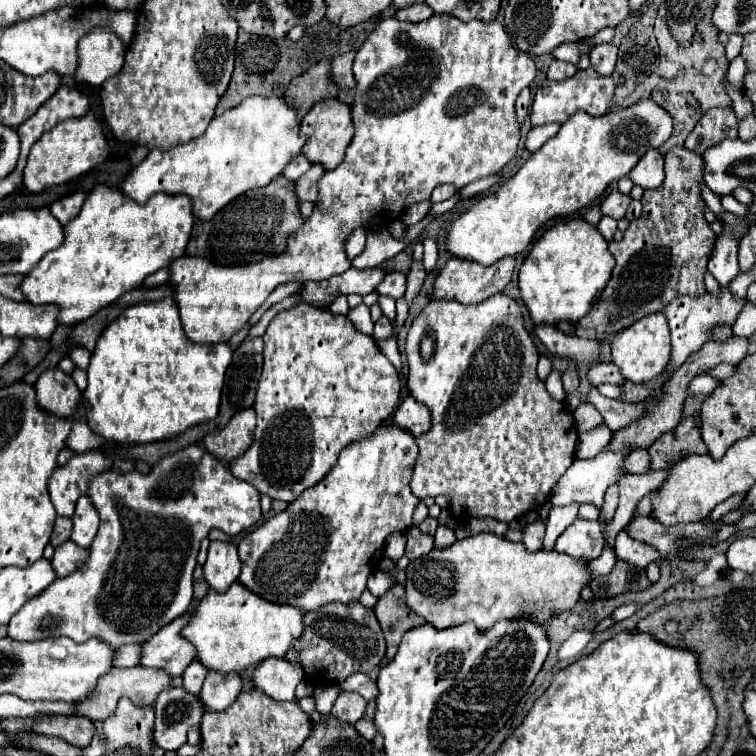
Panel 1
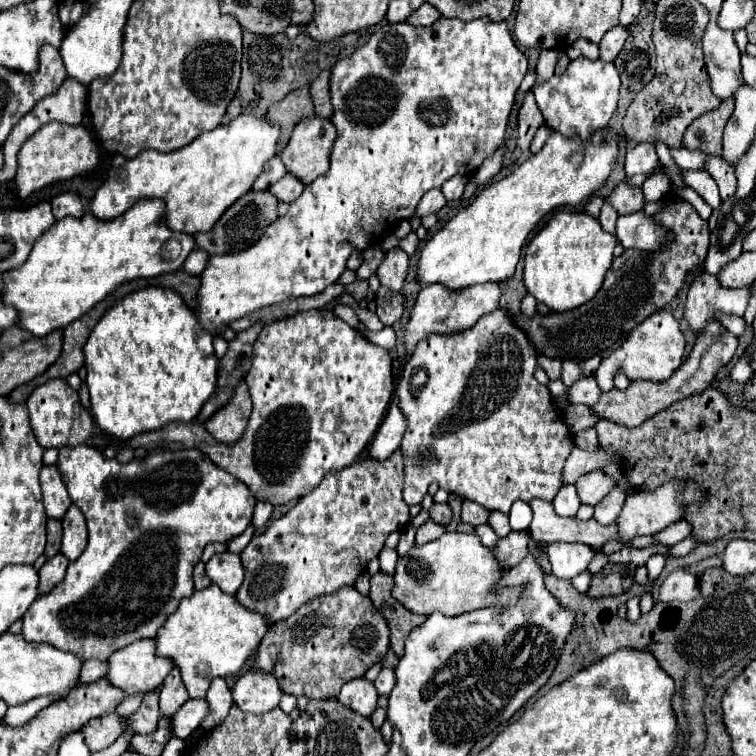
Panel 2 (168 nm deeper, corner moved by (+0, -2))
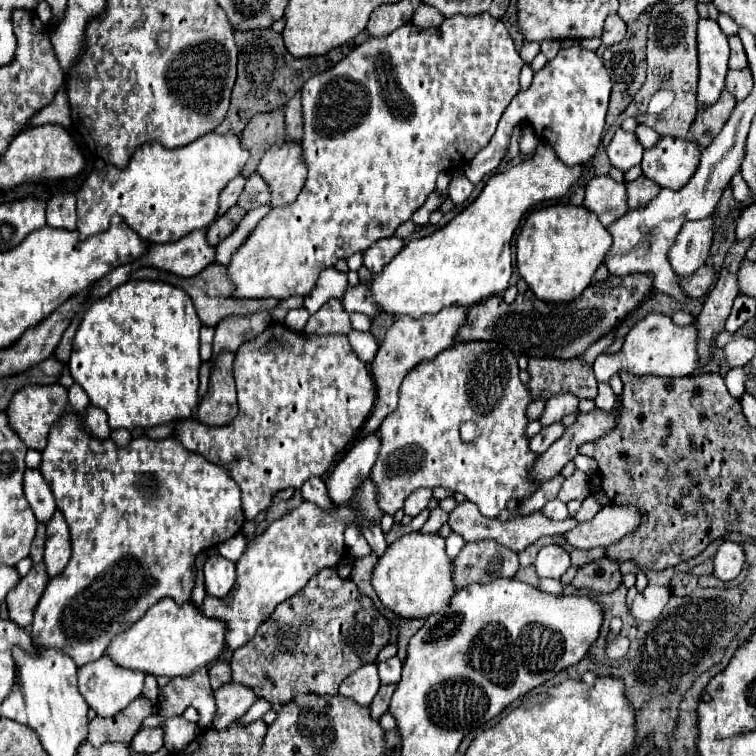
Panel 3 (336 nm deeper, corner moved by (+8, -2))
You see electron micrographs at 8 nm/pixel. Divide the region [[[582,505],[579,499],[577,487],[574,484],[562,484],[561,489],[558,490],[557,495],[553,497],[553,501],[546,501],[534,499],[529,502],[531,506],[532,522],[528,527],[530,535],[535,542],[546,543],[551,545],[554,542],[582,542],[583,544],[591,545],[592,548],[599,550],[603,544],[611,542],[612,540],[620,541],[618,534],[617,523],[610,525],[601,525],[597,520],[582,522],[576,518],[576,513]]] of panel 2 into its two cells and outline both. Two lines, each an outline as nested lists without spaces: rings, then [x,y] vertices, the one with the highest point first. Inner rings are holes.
[[[562,484],[557,495],[553,497],[552,506],[556,514],[564,517],[576,517],[579,507],[582,505],[579,499],[577,487],[574,484]]]
[[[534,499],[529,506],[533,517],[528,531],[535,542],[551,545],[554,542],[575,541],[599,550],[607,542],[620,541],[617,523],[601,525],[594,518],[582,522],[576,517],[559,516],[552,501]]]

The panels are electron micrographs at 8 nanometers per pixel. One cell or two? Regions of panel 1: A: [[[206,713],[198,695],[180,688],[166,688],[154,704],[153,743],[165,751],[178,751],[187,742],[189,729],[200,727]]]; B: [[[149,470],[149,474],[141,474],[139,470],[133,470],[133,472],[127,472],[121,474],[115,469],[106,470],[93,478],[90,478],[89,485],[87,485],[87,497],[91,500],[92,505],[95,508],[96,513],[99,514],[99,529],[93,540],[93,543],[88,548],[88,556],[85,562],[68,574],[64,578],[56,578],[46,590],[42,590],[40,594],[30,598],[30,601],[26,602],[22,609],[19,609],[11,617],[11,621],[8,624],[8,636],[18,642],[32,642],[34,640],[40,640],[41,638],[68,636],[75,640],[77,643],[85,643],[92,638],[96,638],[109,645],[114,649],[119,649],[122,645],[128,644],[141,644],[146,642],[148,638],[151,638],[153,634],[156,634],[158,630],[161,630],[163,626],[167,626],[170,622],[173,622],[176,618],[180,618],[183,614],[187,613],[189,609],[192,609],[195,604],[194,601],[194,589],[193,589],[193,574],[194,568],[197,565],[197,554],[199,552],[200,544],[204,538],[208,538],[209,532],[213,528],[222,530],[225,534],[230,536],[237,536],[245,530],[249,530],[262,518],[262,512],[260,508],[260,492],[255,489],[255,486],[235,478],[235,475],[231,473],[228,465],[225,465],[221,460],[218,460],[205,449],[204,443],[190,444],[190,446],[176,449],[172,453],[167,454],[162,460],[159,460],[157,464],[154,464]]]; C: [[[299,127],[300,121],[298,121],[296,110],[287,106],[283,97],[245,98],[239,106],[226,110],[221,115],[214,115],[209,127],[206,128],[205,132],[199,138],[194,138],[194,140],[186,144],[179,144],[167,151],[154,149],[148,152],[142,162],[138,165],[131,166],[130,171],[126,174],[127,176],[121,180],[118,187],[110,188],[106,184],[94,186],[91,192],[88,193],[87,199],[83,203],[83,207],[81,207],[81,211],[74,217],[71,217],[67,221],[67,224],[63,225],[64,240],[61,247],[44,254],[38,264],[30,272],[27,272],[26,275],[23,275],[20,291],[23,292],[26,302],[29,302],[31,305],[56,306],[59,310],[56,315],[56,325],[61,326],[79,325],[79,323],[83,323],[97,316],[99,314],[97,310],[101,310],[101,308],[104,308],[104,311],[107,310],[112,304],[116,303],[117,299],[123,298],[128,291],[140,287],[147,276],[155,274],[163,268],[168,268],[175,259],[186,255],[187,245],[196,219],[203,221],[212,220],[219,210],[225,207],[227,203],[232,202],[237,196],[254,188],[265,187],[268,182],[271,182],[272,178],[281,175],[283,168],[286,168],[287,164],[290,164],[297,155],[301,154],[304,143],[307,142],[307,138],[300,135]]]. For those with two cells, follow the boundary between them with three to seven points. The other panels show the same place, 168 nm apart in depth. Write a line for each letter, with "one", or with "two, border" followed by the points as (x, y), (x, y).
A: one
B: one
C: two, border (118, 187), (137, 202), (143, 202), (155, 192), (184, 194), (190, 200), (195, 219)

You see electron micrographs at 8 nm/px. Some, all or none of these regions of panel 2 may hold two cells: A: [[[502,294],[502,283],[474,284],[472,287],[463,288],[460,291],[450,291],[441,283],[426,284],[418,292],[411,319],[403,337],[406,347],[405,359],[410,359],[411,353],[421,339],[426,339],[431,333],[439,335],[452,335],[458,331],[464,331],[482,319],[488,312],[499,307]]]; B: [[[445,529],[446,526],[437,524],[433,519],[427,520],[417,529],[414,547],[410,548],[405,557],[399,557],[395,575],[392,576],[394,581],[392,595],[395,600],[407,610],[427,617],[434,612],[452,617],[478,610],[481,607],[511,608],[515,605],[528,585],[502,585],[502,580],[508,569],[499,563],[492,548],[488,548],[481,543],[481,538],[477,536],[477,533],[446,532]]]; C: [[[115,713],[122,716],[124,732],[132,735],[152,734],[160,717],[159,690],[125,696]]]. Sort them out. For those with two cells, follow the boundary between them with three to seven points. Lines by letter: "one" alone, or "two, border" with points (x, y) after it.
A: one
B: two, border (445, 532), (422, 545), (414, 546)
C: two, border (147, 692), (137, 709), (122, 717)

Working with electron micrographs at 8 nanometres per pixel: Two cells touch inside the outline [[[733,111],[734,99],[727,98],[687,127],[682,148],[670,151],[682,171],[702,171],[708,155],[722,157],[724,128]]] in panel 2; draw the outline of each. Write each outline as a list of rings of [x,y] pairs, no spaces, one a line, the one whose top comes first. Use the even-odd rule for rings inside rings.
[[[734,99],[722,100],[715,110],[710,110],[687,127],[682,138],[682,147],[700,149],[707,155],[722,157],[724,128],[734,111]]]
[[[683,147],[670,151],[670,153],[682,171],[702,171],[708,157],[704,150],[687,150]]]

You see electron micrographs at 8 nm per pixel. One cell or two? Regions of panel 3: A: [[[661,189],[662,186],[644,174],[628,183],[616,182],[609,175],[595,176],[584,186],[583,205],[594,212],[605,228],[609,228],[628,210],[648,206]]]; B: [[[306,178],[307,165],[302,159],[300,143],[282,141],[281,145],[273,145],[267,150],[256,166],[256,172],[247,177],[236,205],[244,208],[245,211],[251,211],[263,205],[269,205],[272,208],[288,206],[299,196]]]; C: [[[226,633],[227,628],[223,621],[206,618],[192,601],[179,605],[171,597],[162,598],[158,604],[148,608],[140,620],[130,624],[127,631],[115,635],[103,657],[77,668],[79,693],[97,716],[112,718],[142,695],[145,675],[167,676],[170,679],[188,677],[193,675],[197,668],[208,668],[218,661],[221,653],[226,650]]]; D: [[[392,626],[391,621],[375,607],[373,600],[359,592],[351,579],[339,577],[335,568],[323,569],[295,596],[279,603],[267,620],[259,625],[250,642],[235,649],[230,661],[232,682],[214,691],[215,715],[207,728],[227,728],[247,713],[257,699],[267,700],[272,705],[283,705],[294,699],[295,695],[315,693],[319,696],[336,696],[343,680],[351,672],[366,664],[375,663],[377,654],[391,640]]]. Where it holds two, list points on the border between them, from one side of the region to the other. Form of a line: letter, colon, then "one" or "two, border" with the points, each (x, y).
A: two, border (626, 183), (627, 206), (630, 209)
B: two, border (255, 173), (265, 182), (270, 191), (269, 204)
C: two, border (103, 655), (106, 655), (120, 667), (135, 669), (145, 674)
D: two, border (232, 681), (242, 683), (258, 698)

